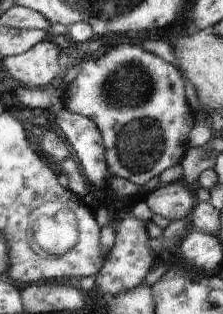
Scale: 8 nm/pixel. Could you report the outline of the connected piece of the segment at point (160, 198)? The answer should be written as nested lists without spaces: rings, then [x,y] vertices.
[[[182,179],[168,184],[160,184],[147,193],[143,199],[154,214],[158,214],[170,221],[180,221],[188,217],[188,211],[194,207],[196,199],[194,193],[184,187],[188,185]]]

